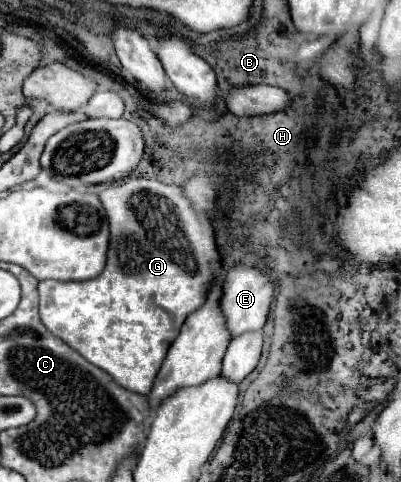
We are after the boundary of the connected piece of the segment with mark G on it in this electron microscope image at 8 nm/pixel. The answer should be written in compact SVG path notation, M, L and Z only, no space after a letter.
M128 178L110 184L98 196L110 222L106 268L100 276L82 282L42 280L38 284L40 318L54 336L64 340L90 364L108 372L116 384L146 396L184 320L206 302L208 290L216 278L220 260L214 232L208 218L200 210L194 210L194 204L178 186L148 178Z

